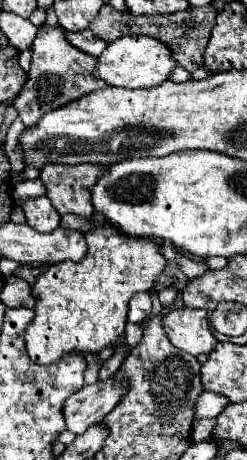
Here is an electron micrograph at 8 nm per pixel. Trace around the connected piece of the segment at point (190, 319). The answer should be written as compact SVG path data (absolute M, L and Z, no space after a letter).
M179 309L171 311L163 319L165 331L171 337L171 343L191 355L211 353L217 345L217 339L207 321L207 311L203 309Z

